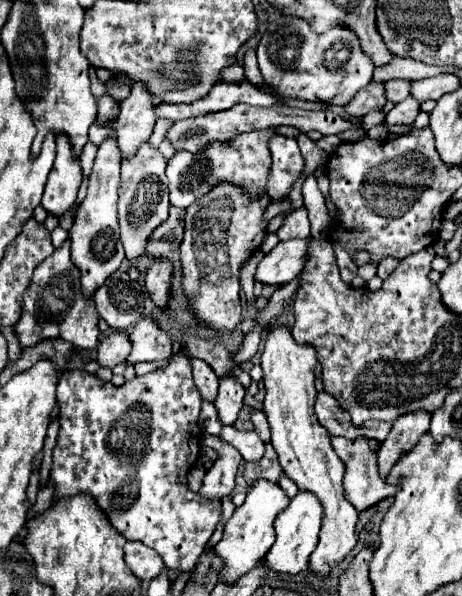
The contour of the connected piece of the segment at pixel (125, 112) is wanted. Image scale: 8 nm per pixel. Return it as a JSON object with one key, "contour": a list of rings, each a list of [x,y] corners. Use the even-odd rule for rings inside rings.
{"contour":[[[134,82],[130,96],[120,102],[120,114],[116,124],[112,128],[92,124],[88,140],[100,146],[106,136],[116,132],[122,158],[130,158],[140,148],[140,144],[150,138],[158,118],[156,108],[158,98],[142,82]]]}

